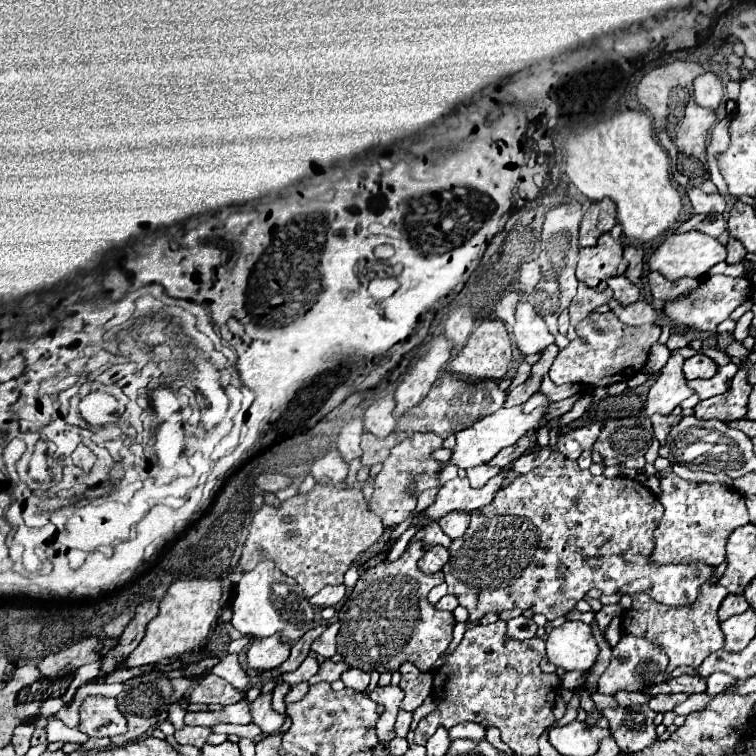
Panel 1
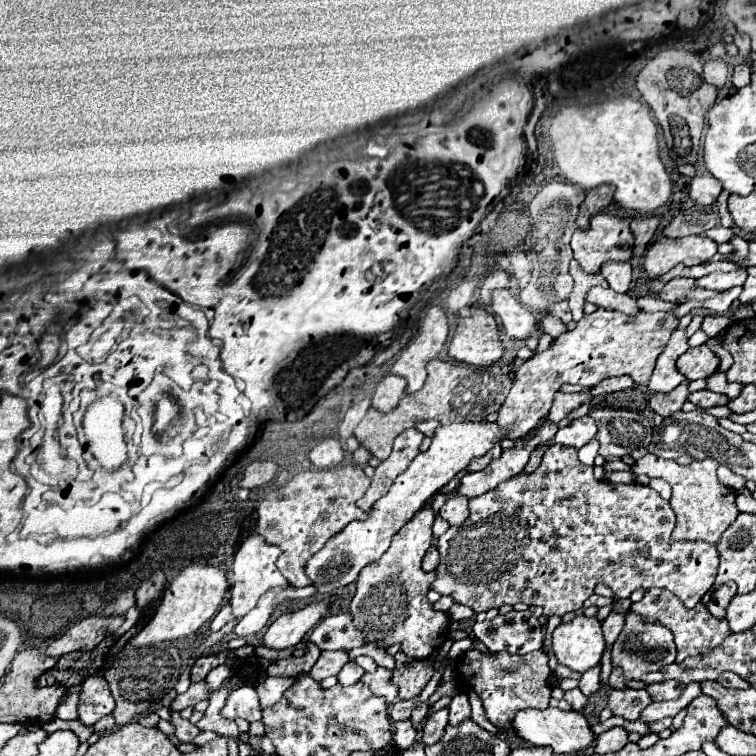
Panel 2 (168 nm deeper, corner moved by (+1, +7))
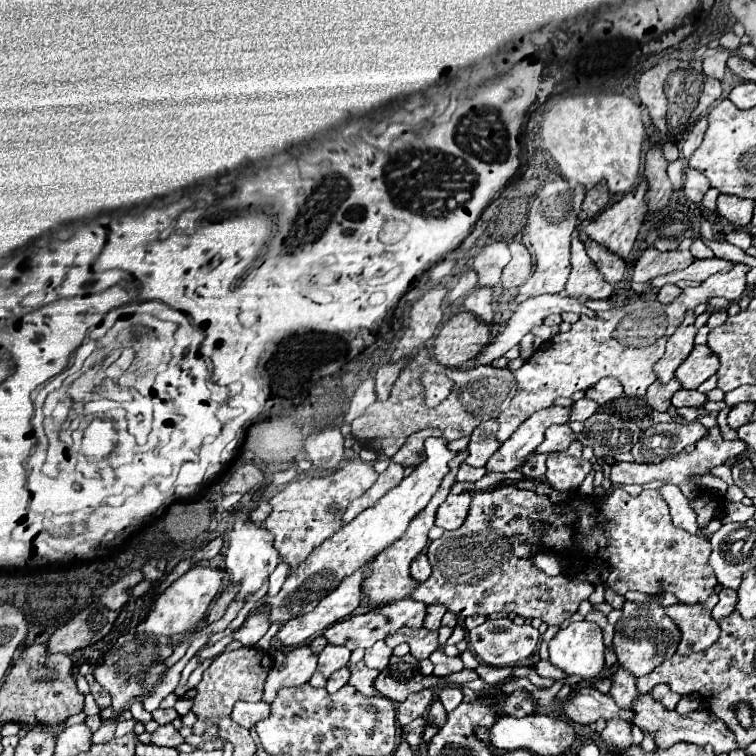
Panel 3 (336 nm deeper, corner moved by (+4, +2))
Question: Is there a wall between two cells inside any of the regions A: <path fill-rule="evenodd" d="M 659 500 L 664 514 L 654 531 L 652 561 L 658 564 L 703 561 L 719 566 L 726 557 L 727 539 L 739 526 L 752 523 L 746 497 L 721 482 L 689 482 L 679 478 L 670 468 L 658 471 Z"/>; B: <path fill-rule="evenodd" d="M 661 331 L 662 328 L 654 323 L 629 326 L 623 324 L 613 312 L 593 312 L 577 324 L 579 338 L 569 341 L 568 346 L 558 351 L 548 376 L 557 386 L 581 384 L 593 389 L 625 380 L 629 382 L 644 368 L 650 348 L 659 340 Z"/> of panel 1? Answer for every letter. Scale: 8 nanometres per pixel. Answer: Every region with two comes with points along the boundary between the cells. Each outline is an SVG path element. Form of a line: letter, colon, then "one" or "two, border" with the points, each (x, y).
A: one
B: one

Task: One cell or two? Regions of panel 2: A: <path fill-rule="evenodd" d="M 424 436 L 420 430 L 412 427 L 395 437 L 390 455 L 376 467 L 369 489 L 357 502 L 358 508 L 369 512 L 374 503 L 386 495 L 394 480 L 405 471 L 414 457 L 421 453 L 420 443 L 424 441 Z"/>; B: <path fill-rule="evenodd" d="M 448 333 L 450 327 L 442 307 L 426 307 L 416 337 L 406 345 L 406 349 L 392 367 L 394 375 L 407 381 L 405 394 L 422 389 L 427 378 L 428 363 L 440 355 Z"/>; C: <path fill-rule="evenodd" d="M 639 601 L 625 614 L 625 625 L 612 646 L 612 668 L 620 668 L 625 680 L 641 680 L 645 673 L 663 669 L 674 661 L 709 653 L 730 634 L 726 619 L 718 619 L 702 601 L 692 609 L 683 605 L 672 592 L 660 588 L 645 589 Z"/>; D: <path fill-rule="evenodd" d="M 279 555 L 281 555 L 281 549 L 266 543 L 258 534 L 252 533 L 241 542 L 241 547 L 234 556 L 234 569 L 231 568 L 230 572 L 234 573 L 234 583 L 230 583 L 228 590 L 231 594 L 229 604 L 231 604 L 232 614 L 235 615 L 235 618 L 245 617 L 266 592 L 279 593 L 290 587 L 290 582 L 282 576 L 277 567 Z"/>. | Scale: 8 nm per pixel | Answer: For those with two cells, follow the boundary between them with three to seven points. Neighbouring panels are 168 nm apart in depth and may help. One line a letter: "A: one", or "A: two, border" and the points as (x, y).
A: one
B: one
C: two, border (629, 612), (635, 612), (645, 623), (661, 624), (672, 633), (676, 650), (675, 660)
D: one

